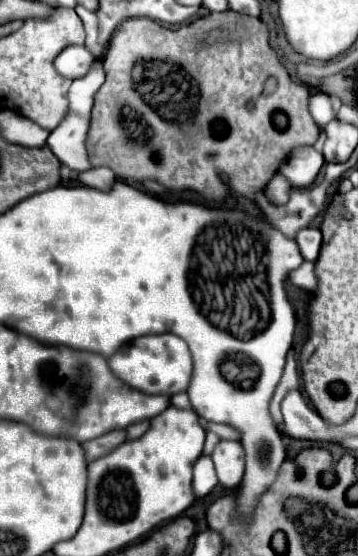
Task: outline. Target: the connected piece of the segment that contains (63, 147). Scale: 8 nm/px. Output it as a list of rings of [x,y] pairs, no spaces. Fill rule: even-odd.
[[[100,61],[94,65],[94,71],[90,71],[90,75],[72,81],[70,111],[68,111],[66,119],[60,123],[60,127],[56,127],[56,131],[50,133],[50,137],[48,137],[48,147],[61,164],[70,168],[87,168],[87,170],[92,168],[88,159],[88,151],[86,151],[86,133],[90,129],[90,111],[94,105],[94,95],[102,87],[102,83],[104,83],[104,71],[102,71]]]

